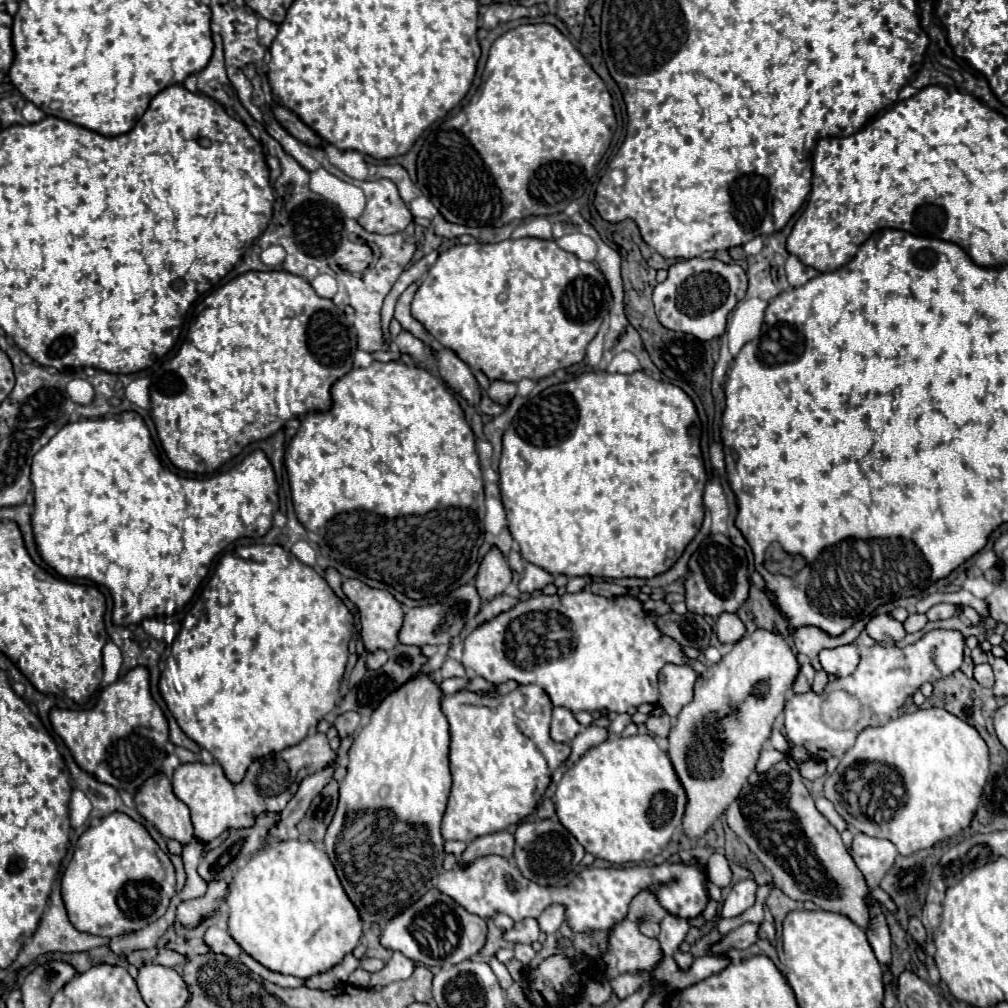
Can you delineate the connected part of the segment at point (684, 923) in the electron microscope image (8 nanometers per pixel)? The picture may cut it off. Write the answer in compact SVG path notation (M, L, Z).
M666 914L666 918L660 922L660 934L658 940L662 944L662 948L666 948L666 952L670 952L670 956L678 950L680 942L686 938L688 934L688 920Z

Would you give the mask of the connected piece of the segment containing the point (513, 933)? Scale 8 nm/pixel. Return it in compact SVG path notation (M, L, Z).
M534 918L520 920L510 930L502 932L502 938L514 944L532 944L534 940L538 940L538 936L540 936L540 928Z

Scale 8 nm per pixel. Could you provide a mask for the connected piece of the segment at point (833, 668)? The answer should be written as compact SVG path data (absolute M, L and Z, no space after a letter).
M844 644L838 648L822 650L820 664L832 676L848 676L860 662L860 650L856 644Z

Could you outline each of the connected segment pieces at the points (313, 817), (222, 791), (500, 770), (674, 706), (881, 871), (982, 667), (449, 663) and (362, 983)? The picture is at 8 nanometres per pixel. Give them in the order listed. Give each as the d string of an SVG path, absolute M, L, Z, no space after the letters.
M330 780L330 784L326 784L326 788L312 800L306 816L298 824L302 836L320 846L324 840L324 832L336 812L336 804L338 804L338 782Z
M312 732L302 742L288 746L280 752L262 756L254 760L240 784L232 784L218 762L202 764L202 762L186 762L174 770L172 786L174 794L190 808L190 818L194 824L194 836L208 844L218 838L228 828L248 828L254 824L254 818L260 812L280 812L290 796L296 794L300 782L322 770L330 760L336 760L326 734Z
M534 684L518 686L514 692L510 692L510 694L500 694L500 696L496 696L496 698L488 698L488 696L484 696L484 694L476 694L476 692L470 692L470 690L460 690L460 692L456 692L454 696L446 696L446 698L442 700L442 712L444 712L444 716L448 718L448 724L450 724L450 772L452 772L452 778L454 778L452 792L450 792L450 800L448 800L448 808L446 808L446 814L444 814L444 820L442 820L442 836L444 836L444 840L472 842L472 840L478 838L478 836L494 834L494 832L506 830L510 824L518 824L522 818L526 818L526 816L536 808L536 804L540 802L544 790L546 790L548 784L550 784L552 772L570 756L570 744L560 744L560 742L554 742L554 740L550 738L552 702L550 702L548 694L546 694L542 688L534 686Z
M666 664L658 674L658 692L664 712L672 718L678 716L682 706L692 700L692 688L698 674L690 664Z
M858 832L858 834L854 834L850 854L852 854L856 866L866 876L872 896L876 900L880 900L890 912L894 912L893 900L885 891L878 888L878 880L882 880L882 876L890 870L890 866L894 864L896 856L898 856L898 850L894 848L894 844L890 840L872 838L872 836Z
M976 664L974 666L974 680L984 686L984 688L992 688L994 686L994 674L992 674L992 666L990 664Z
M448 658L442 664L442 678L452 678L452 676L466 676L466 672L464 672L464 666L458 660Z
M358 968L358 970L354 970L354 972L350 974L348 982L350 982L352 986L358 986L358 988L366 988L366 986L368 986L368 982L370 982L370 974L368 974L366 970Z

